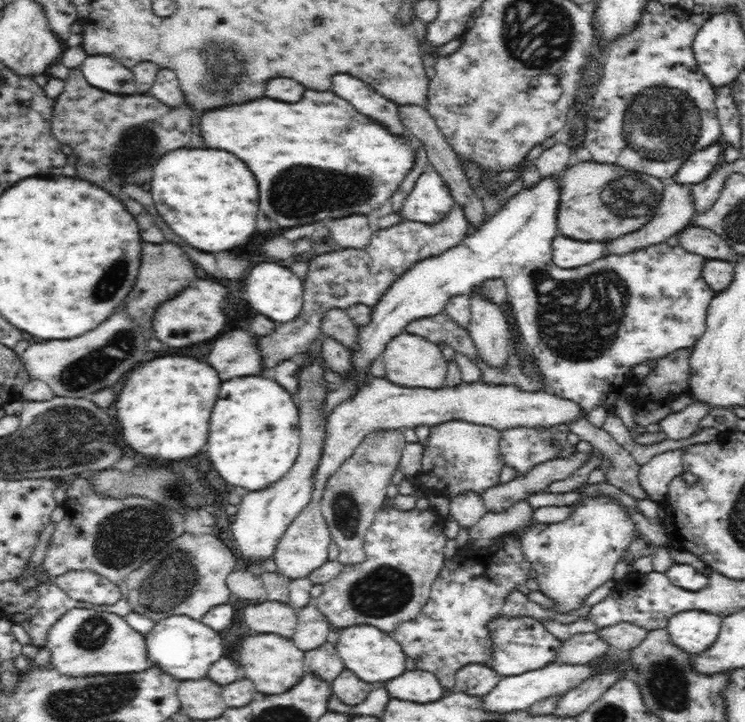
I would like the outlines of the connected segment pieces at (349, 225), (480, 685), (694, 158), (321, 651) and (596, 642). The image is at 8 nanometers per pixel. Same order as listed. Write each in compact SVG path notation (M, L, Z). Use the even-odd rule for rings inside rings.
M364 214L344 218L324 219L323 224L330 231L331 238L341 248L361 249L372 238L372 229Z
M470 663L456 672L450 692L483 697L500 682L498 673L488 664Z
M712 144L707 148L697 150L682 164L671 182L678 184L695 185L706 180L723 161L724 144Z
M328 641L305 653L305 666L330 683L345 669L336 647Z
M586 632L565 640L558 660L554 661L584 662L605 655L610 650L612 650L611 646L603 642L596 632Z

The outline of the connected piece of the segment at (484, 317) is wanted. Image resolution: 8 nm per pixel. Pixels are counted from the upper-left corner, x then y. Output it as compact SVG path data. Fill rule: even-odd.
M479 285L471 290L471 316L469 335L478 348L478 353L490 365L505 365L507 344L509 343L509 324L501 312L500 305L479 296Z

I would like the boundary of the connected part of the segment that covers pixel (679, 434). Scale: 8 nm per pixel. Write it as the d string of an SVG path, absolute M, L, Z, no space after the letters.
M693 400L682 411L669 413L657 423L669 439L684 440L692 436L705 414L713 408L709 404Z

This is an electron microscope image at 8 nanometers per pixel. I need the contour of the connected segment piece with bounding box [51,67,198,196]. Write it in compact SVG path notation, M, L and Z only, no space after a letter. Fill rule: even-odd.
M81 68L70 69L69 76L66 78L64 83L64 91L55 98L56 106L53 108L53 118L51 120L51 128L53 132L53 136L63 145L68 145L72 148L72 152L78 156L78 164L76 164L76 168L78 168L78 176L80 178L84 178L84 180L90 180L90 182L94 182L96 186L102 186L102 188L106 188L108 192L112 192L114 196L122 196L122 190L120 190L120 184L146 184L146 182L150 182L150 168L158 162L158 158L162 158L168 150L176 150L176 148L194 148L196 146L196 142L194 142L194 136L198 136L196 132L194 132L194 128L192 128L192 116L190 116L190 106L186 108L183 102L182 105L166 105L163 101L157 99L157 97L152 97L148 93L142 94L134 94L134 95L118 95L111 92L106 92L100 88L96 88L94 85L90 84L84 77L84 74L81 72Z

